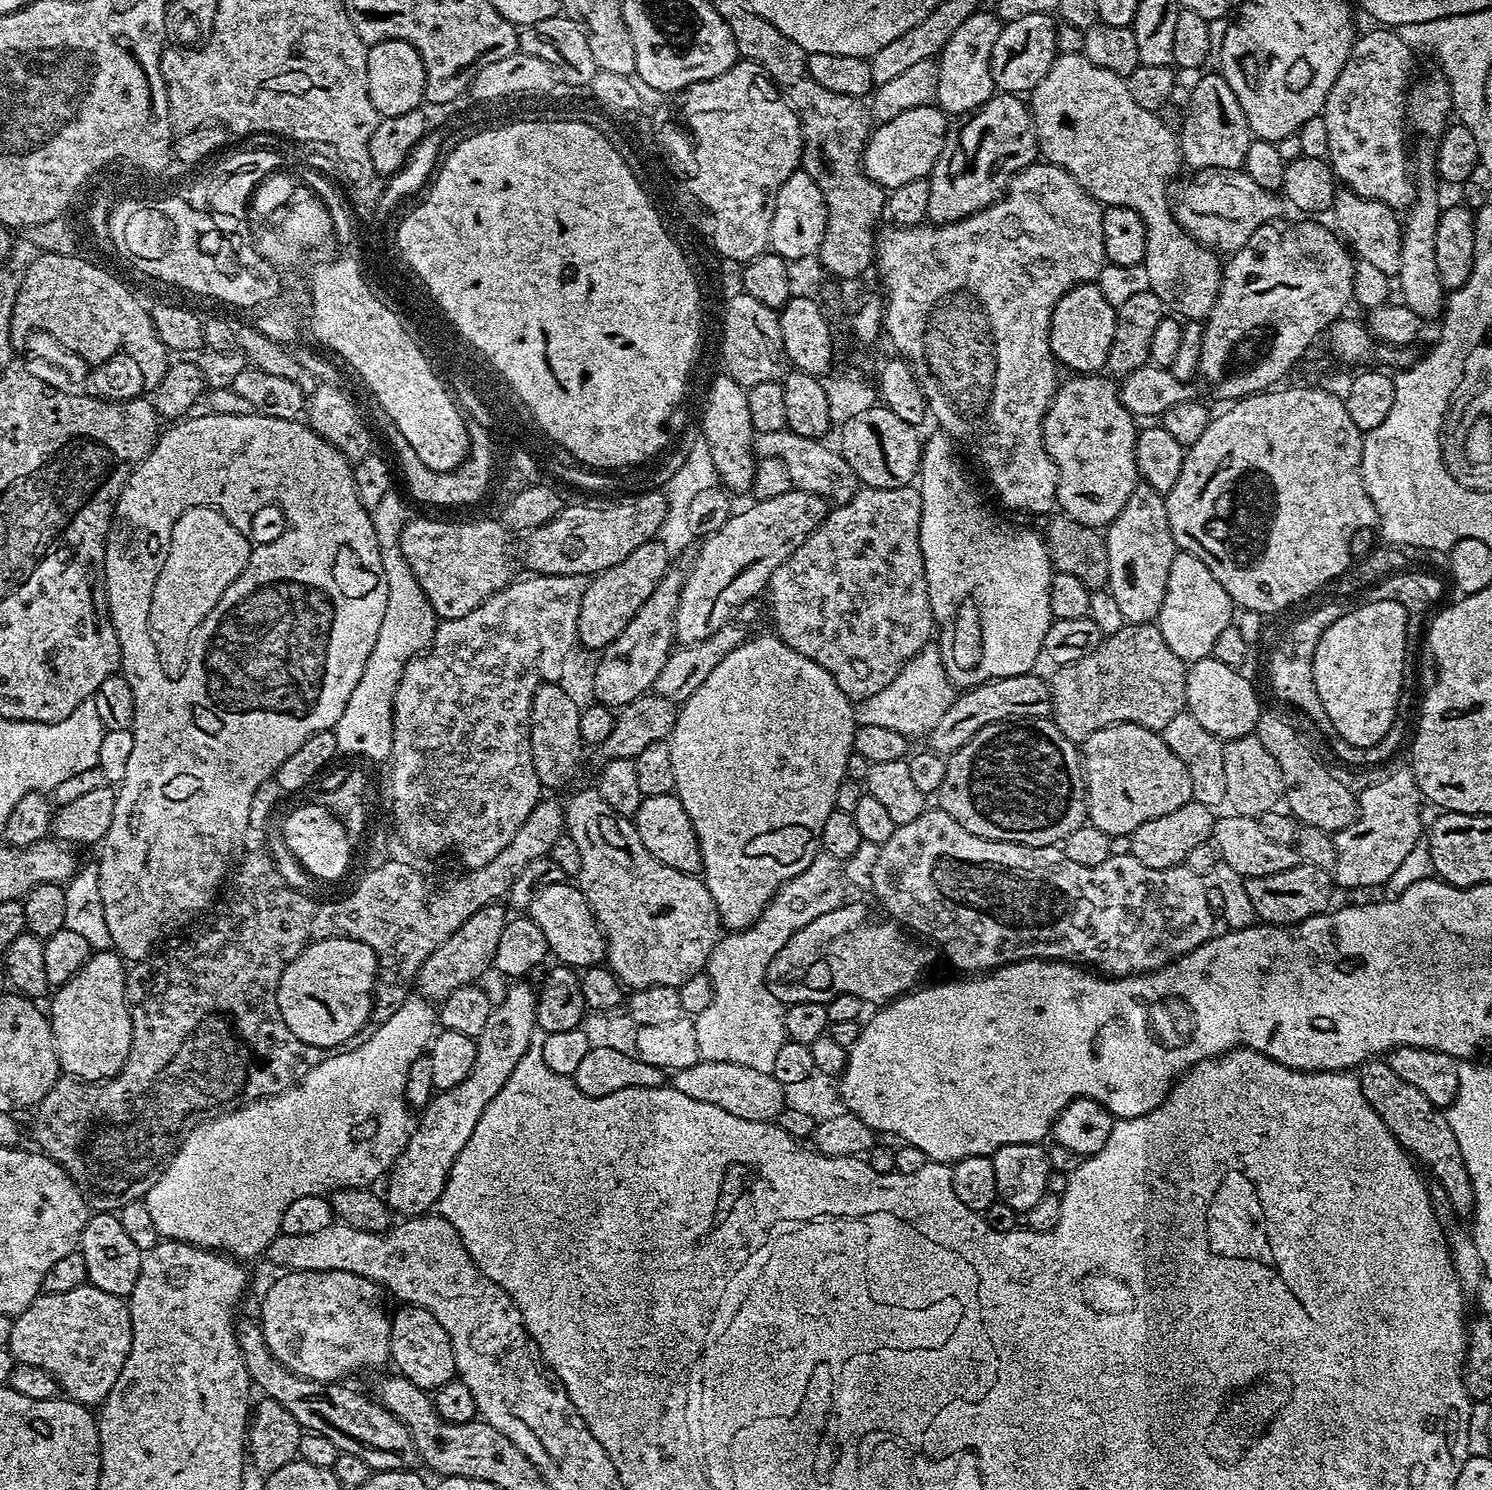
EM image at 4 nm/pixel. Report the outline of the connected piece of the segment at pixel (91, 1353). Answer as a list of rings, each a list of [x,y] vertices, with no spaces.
[[[87,1283],[81,1286],[78,1290],[69,1290],[67,1294],[50,1294],[44,1292],[37,1296],[36,1300],[26,1308],[22,1310],[20,1316],[15,1317],[12,1322],[12,1329],[10,1330],[10,1342],[7,1349],[12,1353],[12,1357],[16,1359],[20,1364],[29,1364],[35,1368],[42,1368],[46,1372],[51,1372],[53,1376],[58,1378],[58,1384],[61,1389],[64,1388],[71,1399],[77,1400],[79,1404],[85,1406],[103,1405],[104,1399],[110,1394],[110,1390],[114,1386],[114,1382],[118,1378],[118,1374],[122,1370],[122,1366],[126,1362],[128,1357],[128,1351],[132,1345],[132,1322],[130,1319],[130,1308],[127,1303],[121,1297],[114,1294],[106,1294],[106,1290],[98,1290],[93,1284]]]

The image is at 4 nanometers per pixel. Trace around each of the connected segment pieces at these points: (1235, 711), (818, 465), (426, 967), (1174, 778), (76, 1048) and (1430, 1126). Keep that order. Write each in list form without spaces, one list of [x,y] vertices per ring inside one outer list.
[[[1214,659],[1194,660],[1187,665],[1186,708],[1210,730],[1210,734],[1219,736],[1227,742],[1255,733],[1256,723],[1262,711],[1260,700],[1252,689],[1252,684],[1243,675],[1243,671],[1226,666]]]
[[[794,433],[791,436],[772,436],[772,440],[768,440],[768,448],[776,452],[775,456],[771,458],[768,452],[764,452],[764,444],[760,444],[760,451],[756,456],[760,460],[773,459],[782,462],[782,466],[786,466],[790,474],[790,482],[795,491],[809,492],[839,506],[854,498],[854,494],[858,491],[858,481],[850,462],[846,462],[844,455],[835,447],[827,448],[820,443],[824,442]]]
[[[503,903],[488,904],[479,908],[467,922],[453,934],[426,962],[420,967],[418,979],[420,979],[421,997],[432,1002],[443,1002],[450,993],[458,990],[464,984],[475,984],[486,969],[493,967],[496,951],[498,950],[498,938],[502,938],[502,930],[506,923]]]
[[[1112,724],[1109,728],[1083,737],[1082,763],[1084,791],[1088,797],[1087,823],[1098,826],[1098,830],[1107,836],[1131,836],[1138,826],[1142,826],[1142,822],[1150,822],[1150,818],[1162,818],[1162,814],[1170,814],[1170,810],[1178,810],[1178,806],[1192,799],[1190,774],[1186,774],[1186,766],[1182,766],[1170,746],[1166,746],[1163,735],[1148,728],[1139,728],[1137,724]]]
[[[115,950],[109,951],[93,951],[87,962],[81,966],[80,972],[74,978],[70,978],[70,982],[66,982],[61,988],[55,989],[52,1000],[52,1012],[50,1011],[50,1023],[52,1025],[52,1037],[56,1043],[56,1057],[60,1060],[60,1067],[67,1075],[76,1077],[80,1082],[101,1082],[111,1080],[113,1076],[124,1068],[128,1055],[130,1054],[130,1046],[132,1045],[132,1015],[128,1013],[128,1001],[124,994],[124,978],[126,975],[126,964],[119,952]]]
[[[1373,1058],[1365,1060],[1359,1065],[1358,1083],[1362,1086],[1362,1094],[1372,1106],[1378,1115],[1384,1119],[1386,1126],[1394,1134],[1397,1142],[1404,1147],[1404,1151],[1411,1154],[1421,1165],[1422,1163],[1432,1169],[1437,1180],[1444,1184],[1444,1188],[1448,1191],[1448,1196],[1452,1199],[1452,1204],[1458,1211],[1464,1212],[1473,1207],[1472,1202],[1472,1183],[1468,1180],[1466,1168],[1462,1162],[1462,1154],[1458,1150],[1458,1142],[1454,1138],[1454,1134],[1448,1125],[1448,1117],[1435,1104],[1431,1104],[1426,1098],[1426,1094],[1422,1094],[1422,1090],[1418,1090],[1418,1086],[1410,1086],[1410,1082],[1406,1082],[1402,1078],[1398,1078],[1398,1074],[1394,1074],[1394,1070],[1390,1070],[1387,1059]]]

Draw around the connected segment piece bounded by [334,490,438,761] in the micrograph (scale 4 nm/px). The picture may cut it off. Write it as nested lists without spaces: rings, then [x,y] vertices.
[[[393,490],[378,502],[376,508],[371,509],[374,534],[378,538],[378,550],[382,554],[382,570],[386,574],[388,583],[388,597],[386,598],[386,614],[382,614],[382,630],[378,630],[378,638],[374,642],[374,650],[370,650],[370,658],[366,658],[366,666],[362,670],[362,678],[358,678],[358,686],[354,686],[354,694],[350,694],[350,702],[346,702],[346,710],[342,710],[342,718],[338,718],[336,727],[336,746],[341,753],[353,752],[356,756],[365,756],[368,760],[387,761],[392,755],[392,703],[396,697],[396,688],[406,667],[418,654],[427,652],[438,627],[438,617],[430,606],[428,596],[422,586],[414,578],[414,570],[406,562],[400,545],[400,532],[410,519],[408,508],[404,500]]]

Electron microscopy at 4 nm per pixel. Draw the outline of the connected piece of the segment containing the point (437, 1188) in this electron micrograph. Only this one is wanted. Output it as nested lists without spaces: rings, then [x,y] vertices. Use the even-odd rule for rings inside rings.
[[[516,982],[509,987],[505,1000],[493,1007],[490,1018],[476,1040],[476,1057],[469,1074],[456,1086],[433,1095],[419,1113],[420,1125],[411,1129],[407,1144],[396,1157],[390,1169],[388,1201],[393,1213],[411,1218],[429,1211],[437,1203],[452,1168],[452,1159],[469,1141],[482,1116],[482,1110],[494,1094],[513,1079],[520,1059],[532,1044],[532,1031],[537,1031],[537,993],[528,982]]]

